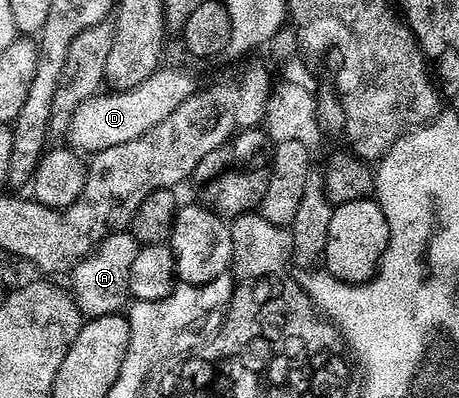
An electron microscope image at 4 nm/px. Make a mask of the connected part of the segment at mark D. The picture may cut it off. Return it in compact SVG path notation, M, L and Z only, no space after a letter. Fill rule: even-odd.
M166 67L158 68L152 76L144 79L144 83L140 83L131 89L99 92L95 96L84 99L76 107L64 134L65 144L79 154L93 155L108 147L116 147L116 143L128 143L128 139L136 139L140 135L144 135L144 131L156 127L156 123L168 119L168 115L176 107L180 107L180 103L190 96L191 92L192 84L190 85L189 79L184 74L177 73L174 69L166 69Z

